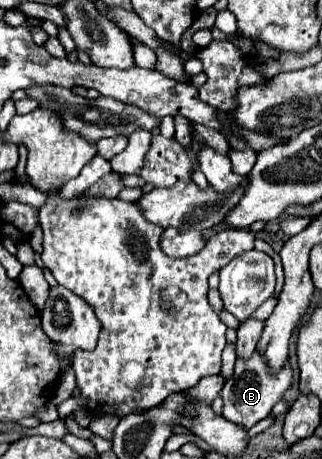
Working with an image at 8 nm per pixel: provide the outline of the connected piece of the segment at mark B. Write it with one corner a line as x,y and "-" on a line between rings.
254,353
248,361
236,361
232,379
228,379
220,391
220,395
224,399
222,417
226,417
228,421
234,421
236,425
250,429
254,423
268,417
272,407
282,399
284,391
290,387
290,381
292,381
292,369
288,363
278,375
270,375
262,355
258,355
258,353

